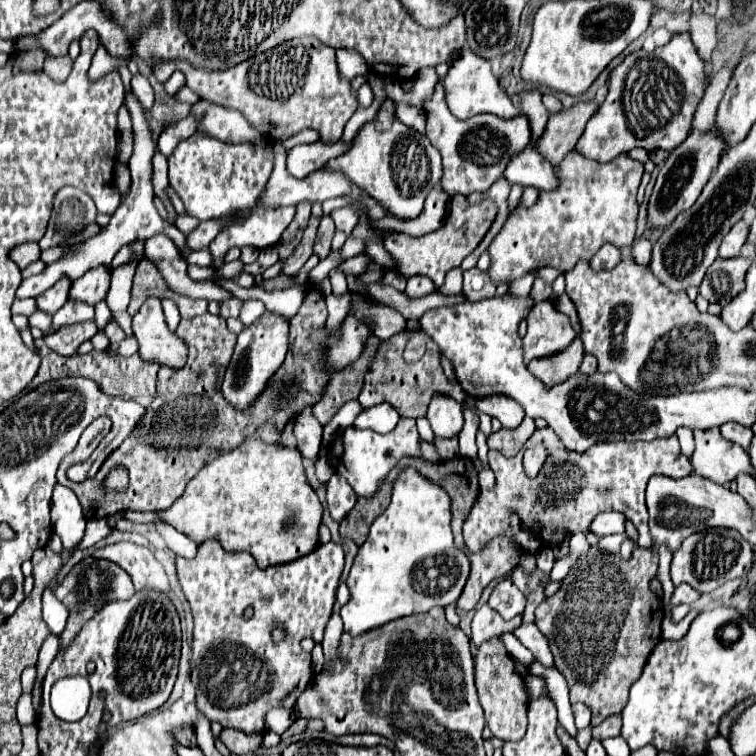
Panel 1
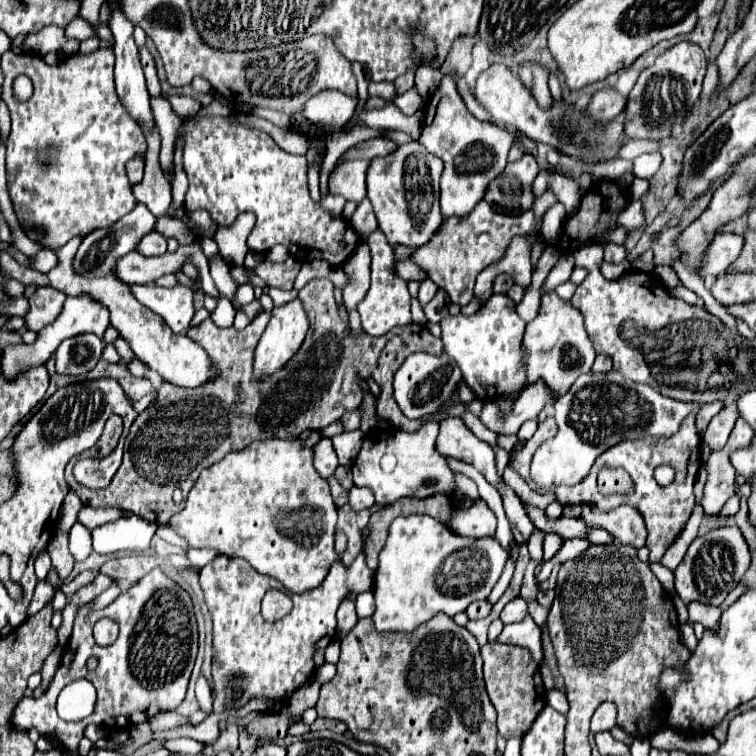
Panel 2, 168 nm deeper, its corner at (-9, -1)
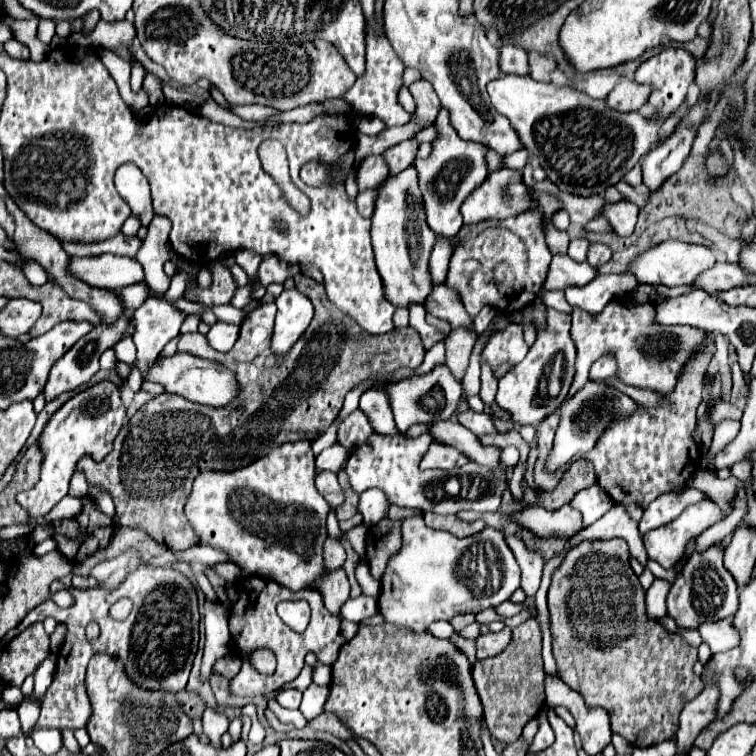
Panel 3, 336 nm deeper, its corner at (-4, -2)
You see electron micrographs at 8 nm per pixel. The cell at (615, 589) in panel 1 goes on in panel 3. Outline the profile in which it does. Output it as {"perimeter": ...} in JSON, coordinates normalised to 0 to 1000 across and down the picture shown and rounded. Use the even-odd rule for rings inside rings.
{"perimeter":[[[771,714],[763,722],[758,722],[745,746],[734,754],[731,767],[729,767],[729,778],[726,778],[726,817],[729,817],[729,841],[731,841],[731,868],[737,873],[737,884],[742,892],[742,899],[761,915],[766,915],[774,926],[774,931],[779,934],[795,934],[806,942],[808,947],[808,963],[811,968],[821,971],[832,984],[837,987],[861,987],[869,981],[880,981],[888,979],[896,971],[898,963],[898,944],[903,939],[903,934],[917,926],[919,921],[927,918],[930,913],[930,902],[927,897],[919,894],[917,889],[917,878],[922,876],[922,857],[909,852],[898,839],[880,839],[880,833],[874,831],[874,825],[869,820],[858,820],[853,812],[853,780],[845,772],[845,765],[840,762],[840,757],[832,749],[832,725],[827,714]]]}

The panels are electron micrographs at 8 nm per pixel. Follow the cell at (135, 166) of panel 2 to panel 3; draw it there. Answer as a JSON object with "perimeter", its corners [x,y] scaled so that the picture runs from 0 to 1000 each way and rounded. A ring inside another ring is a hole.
{"perimeter":[[[163,217],[155,225],[152,246],[160,262],[171,270],[173,283],[184,288],[187,299],[197,299],[202,291],[202,275],[200,275],[200,257],[197,243],[187,225],[179,217]]]}

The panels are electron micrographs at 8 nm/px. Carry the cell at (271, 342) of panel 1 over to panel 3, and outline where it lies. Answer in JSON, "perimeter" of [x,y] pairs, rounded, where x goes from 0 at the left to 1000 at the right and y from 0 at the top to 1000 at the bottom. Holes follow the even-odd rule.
{"perimeter":[[[393,381],[374,384],[364,399],[366,399],[366,421],[358,460],[364,468],[377,468],[406,437],[414,421],[414,402]]]}

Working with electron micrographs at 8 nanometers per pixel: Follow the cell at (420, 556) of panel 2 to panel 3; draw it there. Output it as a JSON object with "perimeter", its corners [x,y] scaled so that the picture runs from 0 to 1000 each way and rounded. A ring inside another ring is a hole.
{"perimeter":[[[549,683],[536,685],[530,701],[533,722],[515,741],[501,786],[501,807],[515,825],[560,836],[570,823],[655,804],[689,775],[689,751],[665,706],[655,698],[644,696],[623,712],[604,712],[565,698],[560,685]],[[649,751],[655,751],[655,762]]]}

